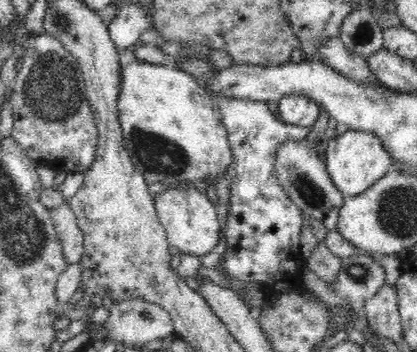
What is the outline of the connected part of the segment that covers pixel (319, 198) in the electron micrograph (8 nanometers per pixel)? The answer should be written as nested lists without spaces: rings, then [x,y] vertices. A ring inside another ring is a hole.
[[[306,138],[302,141],[283,141],[283,145],[278,147],[274,172],[282,187],[286,188],[288,198],[304,215],[322,221],[329,231],[334,231],[337,229],[339,211],[345,195],[334,185],[326,169],[326,161],[320,159],[317,146],[319,142],[311,145]]]

